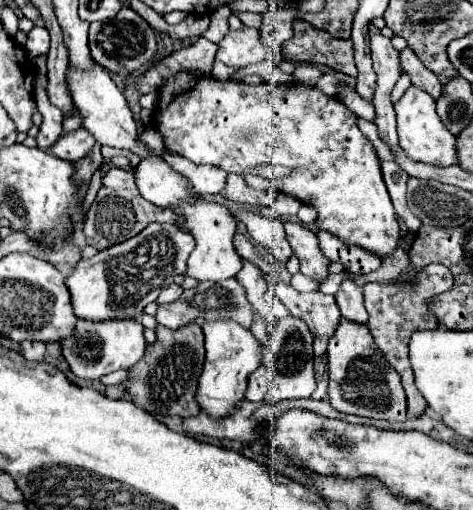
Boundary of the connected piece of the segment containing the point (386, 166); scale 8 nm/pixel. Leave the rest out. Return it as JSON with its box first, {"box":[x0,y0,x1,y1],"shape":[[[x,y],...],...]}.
{"box":[380,160,420,232],"shape":[[[380,160],[380,168],[382,168],[382,178],[386,182],[386,188],[388,188],[388,194],[392,198],[392,204],[394,204],[394,210],[396,214],[406,222],[406,226],[416,232],[420,228],[420,220],[408,210],[406,206],[406,182],[408,182],[408,174],[404,170],[398,170],[398,166],[392,162],[392,160]]]}

